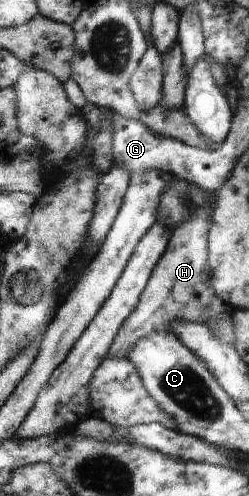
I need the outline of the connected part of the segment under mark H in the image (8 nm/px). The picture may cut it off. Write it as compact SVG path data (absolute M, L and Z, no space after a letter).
M207 209L205 215L193 217L172 230L163 257L151 272L137 307L121 325L107 357L127 360L129 351L141 337L149 339L156 333L171 332L173 325L180 324L181 321L206 323L213 299L217 299L212 285L213 269L208 265L208 232L211 227L211 211Z

